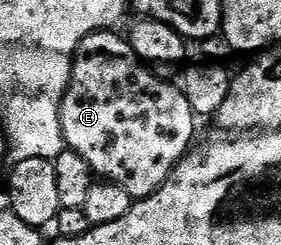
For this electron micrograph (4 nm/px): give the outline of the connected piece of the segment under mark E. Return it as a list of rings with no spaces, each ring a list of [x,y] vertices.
[[[100,29],[82,39],[72,61],[72,78],[60,108],[65,146],[82,155],[97,178],[107,178],[133,199],[158,192],[194,145],[192,136],[196,133],[197,115],[190,107],[183,88],[179,84],[171,85],[160,77],[163,76],[159,72],[138,59],[127,36],[119,37],[116,31]]]

